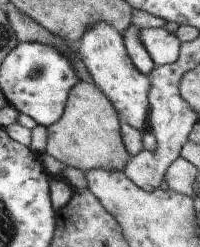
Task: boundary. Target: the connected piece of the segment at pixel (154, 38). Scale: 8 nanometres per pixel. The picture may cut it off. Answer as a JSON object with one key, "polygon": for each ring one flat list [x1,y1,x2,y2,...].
{"polygon":[[147,28,139,30,139,36,156,66,169,65,179,61,182,43,169,30]]}

